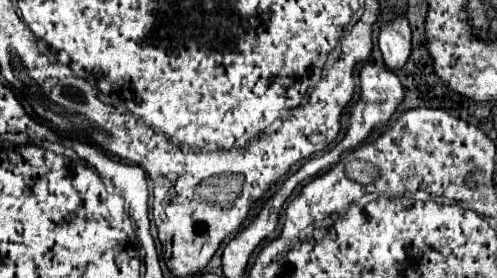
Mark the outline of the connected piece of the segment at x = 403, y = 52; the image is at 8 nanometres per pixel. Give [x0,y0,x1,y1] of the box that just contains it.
[379,16,411,70]

